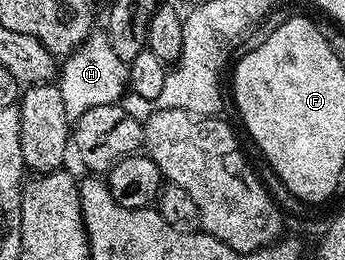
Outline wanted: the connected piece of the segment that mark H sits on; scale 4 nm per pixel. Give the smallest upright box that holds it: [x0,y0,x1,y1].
[56,32,130,120]

